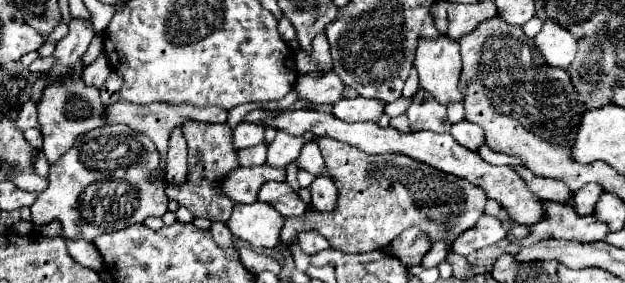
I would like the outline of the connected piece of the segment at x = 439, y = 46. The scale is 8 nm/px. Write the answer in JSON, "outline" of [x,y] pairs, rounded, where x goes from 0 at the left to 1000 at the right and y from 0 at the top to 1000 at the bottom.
{"outline":[[[714,124],[701,138],[672,138],[662,230],[672,265],[672,307],[694,336],[707,371],[742,357],[742,329],[733,307],[739,223],[736,166]]]}

